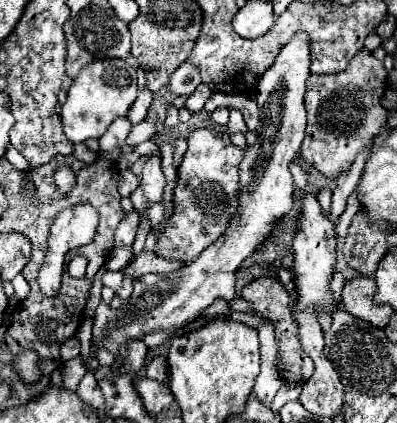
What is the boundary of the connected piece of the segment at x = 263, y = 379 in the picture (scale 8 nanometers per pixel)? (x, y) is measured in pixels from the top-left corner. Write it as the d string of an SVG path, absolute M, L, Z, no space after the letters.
M269 323L267 327L259 329L259 341L261 341L261 373L255 379L253 391L257 393L257 399L271 407L275 393L283 385L277 365L275 365L275 355L277 355L277 345L275 345L275 335L273 335L273 325Z

